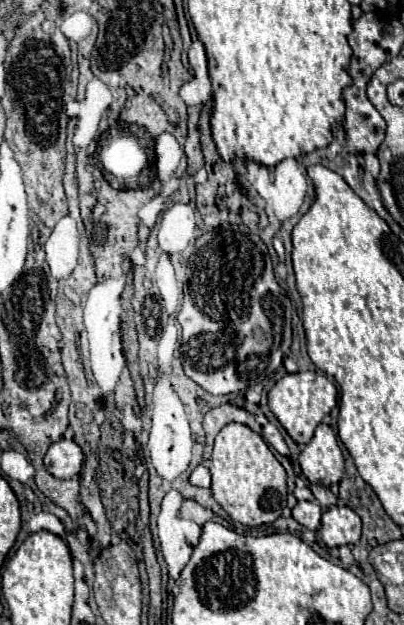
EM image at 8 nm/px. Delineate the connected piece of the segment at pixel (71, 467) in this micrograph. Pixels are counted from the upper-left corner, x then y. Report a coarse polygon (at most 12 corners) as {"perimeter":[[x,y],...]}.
{"perimeter":[[68,439],[50,445],[44,467],[58,479],[80,473],[82,449]]}

